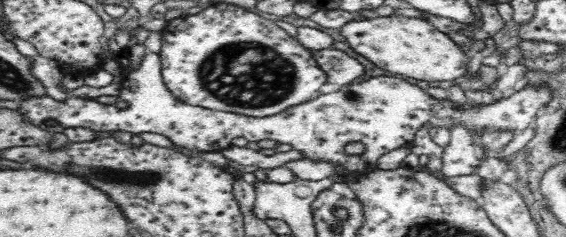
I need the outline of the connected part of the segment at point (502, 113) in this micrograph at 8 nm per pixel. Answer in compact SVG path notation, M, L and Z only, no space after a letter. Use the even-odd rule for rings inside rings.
M148 51L142 60L141 66L124 75L121 84L122 98L128 101L127 109L119 109L115 105L106 105L96 102L92 99L68 97L64 101L40 95L40 97L26 97L16 102L19 103L16 112L24 118L24 122L30 122L34 126L42 128L42 131L60 133L70 127L89 127L98 132L128 131L128 133L160 133L171 139L176 145L186 147L194 153L198 151L222 151L231 145L234 137L246 137L248 141L262 141L262 139L272 139L276 144L286 143L292 150L300 152L302 158L315 163L332 164L334 173L342 181L350 183L356 181L359 177L369 174L377 169L378 159L398 147L410 147L414 143L416 133L425 127L428 131L432 128L446 128L451 130L454 126L464 126L470 135L478 134L480 136L490 132L512 132L520 133L526 127L531 127L536 119L536 109L542 107L544 103L550 101L550 92L542 90L542 87L534 88L520 85L517 92L505 99L496 100L489 104L470 103L463 107L451 99L438 99L430 96L425 89L418 85L410 85L404 79L398 77L373 77L367 80L342 86L339 90L327 93L317 94L312 100L302 102L301 104L289 107L286 111L271 115L268 117L250 117L237 113L228 113L223 111L209 110L200 106L190 105L185 101L178 99L169 89L163 80L161 74L162 64L159 54ZM348 143L361 143L364 145L364 151L359 154L350 154L344 147Z

